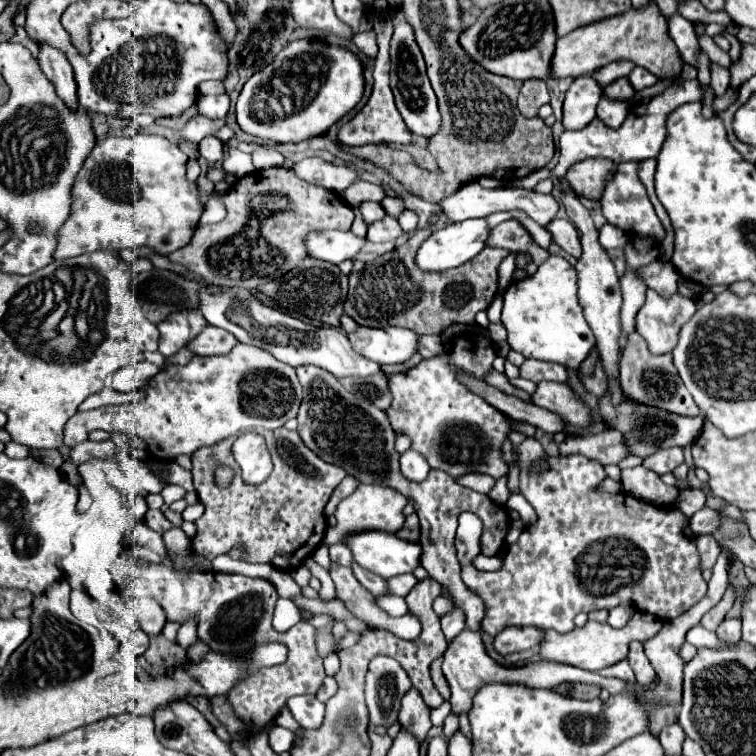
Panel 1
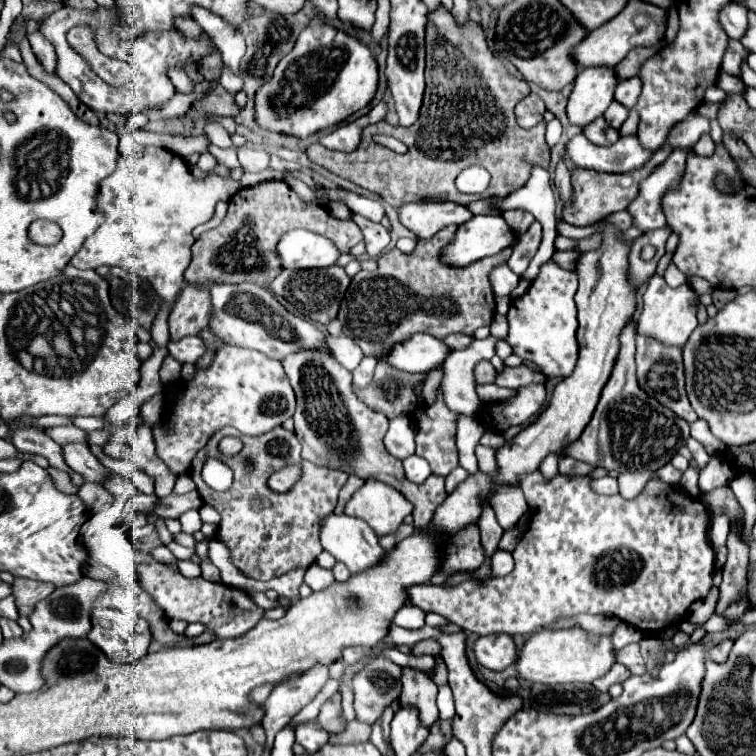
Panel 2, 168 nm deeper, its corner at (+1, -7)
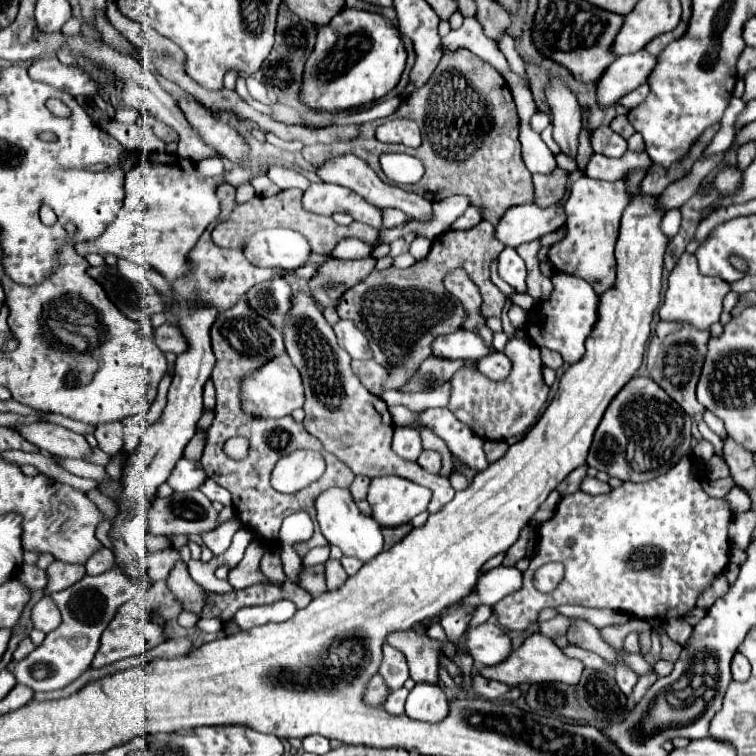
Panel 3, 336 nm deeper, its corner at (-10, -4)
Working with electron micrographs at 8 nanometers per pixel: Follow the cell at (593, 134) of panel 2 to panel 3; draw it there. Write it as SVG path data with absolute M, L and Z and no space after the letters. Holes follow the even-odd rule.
M599 126L591 136L591 146L593 146L593 152L597 154L619 158L627 150L627 140L617 132L613 132L609 126Z

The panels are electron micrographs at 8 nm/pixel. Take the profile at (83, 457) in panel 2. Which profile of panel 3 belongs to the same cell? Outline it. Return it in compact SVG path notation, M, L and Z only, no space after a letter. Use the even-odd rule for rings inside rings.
M37 422L29 426L15 426L27 440L31 440L39 450L67 456L67 458L87 458L91 456L91 446L81 434L75 434L63 426Z

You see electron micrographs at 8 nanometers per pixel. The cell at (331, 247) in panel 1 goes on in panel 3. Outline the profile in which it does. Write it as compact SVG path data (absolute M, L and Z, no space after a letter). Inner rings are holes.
M259 230L251 236L243 254L255 266L279 266L279 268L301 268L313 254L311 244L305 236L295 230Z

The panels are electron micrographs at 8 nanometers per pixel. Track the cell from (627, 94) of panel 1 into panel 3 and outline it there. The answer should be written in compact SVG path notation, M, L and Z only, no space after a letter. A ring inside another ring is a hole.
M619 114L619 116L615 116L613 120L611 120L611 124L609 124L615 132L619 132L623 138L629 138L635 130L631 128L631 124L629 124L629 120L627 120L627 114Z

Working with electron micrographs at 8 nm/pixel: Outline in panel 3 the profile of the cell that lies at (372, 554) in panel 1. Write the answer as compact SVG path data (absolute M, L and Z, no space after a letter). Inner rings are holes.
M341 488L325 490L317 498L315 508L317 508L317 522L321 526L321 534L327 538L331 546L341 548L345 556L353 556L353 558L359 558L361 562L369 562L373 556L377 556L383 550L383 534L381 534L379 522L359 512L355 502L351 500L349 490L341 490Z

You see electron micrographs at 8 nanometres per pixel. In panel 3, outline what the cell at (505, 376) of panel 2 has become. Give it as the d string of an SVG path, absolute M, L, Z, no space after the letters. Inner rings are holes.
M495 352L479 360L479 370L491 380L505 380L511 372L511 360L505 354Z

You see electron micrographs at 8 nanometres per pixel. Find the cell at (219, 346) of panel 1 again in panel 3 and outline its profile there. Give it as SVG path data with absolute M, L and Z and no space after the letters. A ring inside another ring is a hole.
M163 324L161 328L155 330L155 344L163 350L163 352L173 352L173 354L183 354L189 344L187 344L187 338L183 336L181 328L179 326L173 326L173 324Z

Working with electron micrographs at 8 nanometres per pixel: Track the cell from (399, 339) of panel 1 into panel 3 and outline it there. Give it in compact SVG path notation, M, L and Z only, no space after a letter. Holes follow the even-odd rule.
M459 330L455 334L435 338L431 350L431 356L445 360L479 360L489 354L483 340L469 330Z

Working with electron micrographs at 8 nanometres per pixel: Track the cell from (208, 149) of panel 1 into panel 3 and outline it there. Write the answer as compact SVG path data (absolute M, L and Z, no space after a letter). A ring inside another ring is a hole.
M205 158L205 160L197 162L197 168L201 170L203 176L213 176L213 174L223 172L223 162L219 158Z

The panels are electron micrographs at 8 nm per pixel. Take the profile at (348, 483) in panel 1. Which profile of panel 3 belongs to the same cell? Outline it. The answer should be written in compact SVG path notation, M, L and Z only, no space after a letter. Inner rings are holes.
M355 476L355 480L353 480L353 484L351 484L351 496L353 496L353 502L359 506L359 510L363 512L363 514L371 514L371 508L369 508L369 504L367 504L367 488L369 488L369 482L371 482L371 478L367 478L367 476Z

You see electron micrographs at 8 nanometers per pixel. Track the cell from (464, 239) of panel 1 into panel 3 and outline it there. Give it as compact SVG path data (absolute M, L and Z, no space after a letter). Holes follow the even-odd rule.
M535 204L515 206L509 208L495 224L495 238L505 246L517 248L519 244L541 238L561 228L563 224L565 224L563 208L555 212L555 206L549 208L539 208Z

